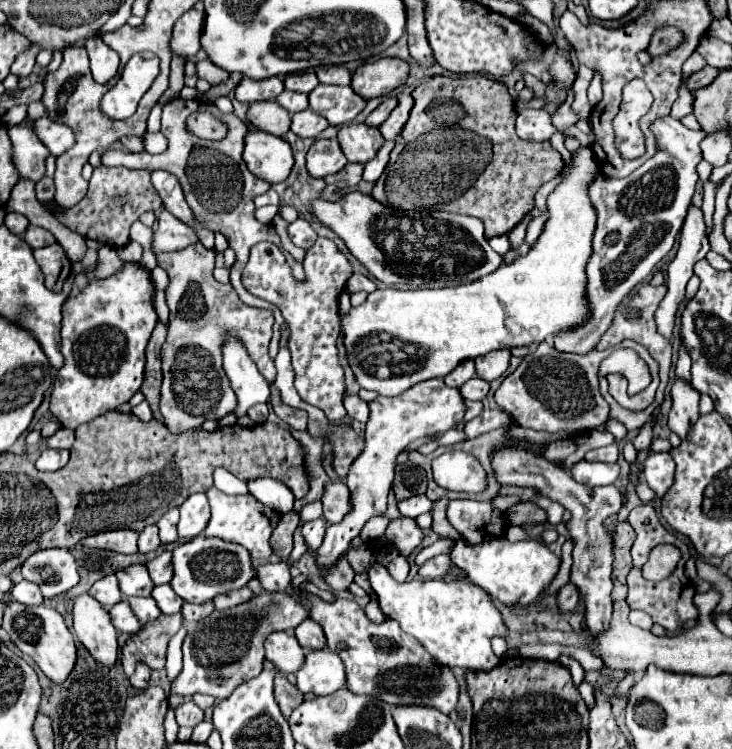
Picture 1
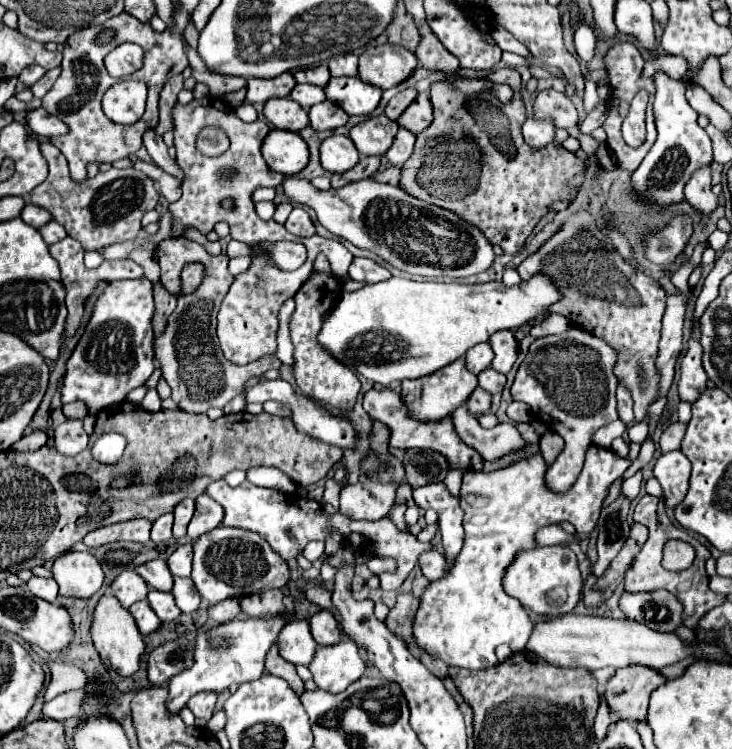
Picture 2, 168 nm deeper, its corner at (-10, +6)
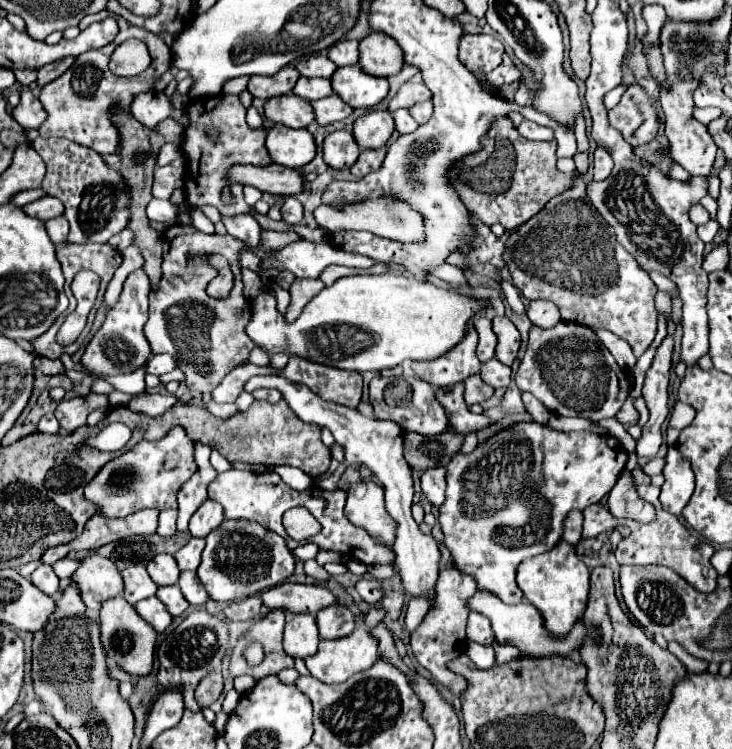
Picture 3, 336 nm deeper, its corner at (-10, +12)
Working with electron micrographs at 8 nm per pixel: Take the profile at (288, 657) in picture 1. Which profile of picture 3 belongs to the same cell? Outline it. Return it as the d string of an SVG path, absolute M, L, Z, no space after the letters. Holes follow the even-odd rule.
M310 613L304 615L288 615L284 629L284 651L290 657L306 659L316 653L320 643L316 617Z

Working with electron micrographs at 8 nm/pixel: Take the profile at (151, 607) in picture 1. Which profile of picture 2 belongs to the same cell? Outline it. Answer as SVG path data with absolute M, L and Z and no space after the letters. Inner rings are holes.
M150 591L148 593L148 603L150 607L156 611L156 615L168 623L168 621L174 621L176 617L180 617L180 609L176 607L174 603L174 595L172 593L162 593L162 591Z

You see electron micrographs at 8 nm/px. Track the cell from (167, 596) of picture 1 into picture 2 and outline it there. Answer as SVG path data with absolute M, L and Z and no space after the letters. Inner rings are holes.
M176 577L174 579L172 595L174 595L176 605L180 607L182 613L194 613L200 607L200 601L202 601L202 597L198 595L192 579L180 579L180 577Z

